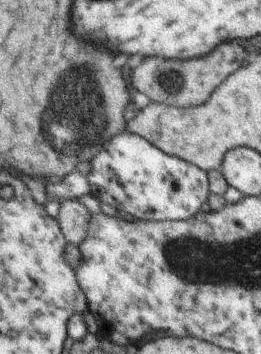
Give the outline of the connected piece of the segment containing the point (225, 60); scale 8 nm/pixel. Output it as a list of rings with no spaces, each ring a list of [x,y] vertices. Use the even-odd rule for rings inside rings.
[[[232,43],[218,45],[208,57],[192,61],[166,61],[160,57],[152,57],[132,70],[131,82],[135,89],[146,95],[151,102],[182,108],[201,106],[210,99],[214,89],[226,80],[228,75],[231,76],[243,66],[244,59],[244,49]]]

